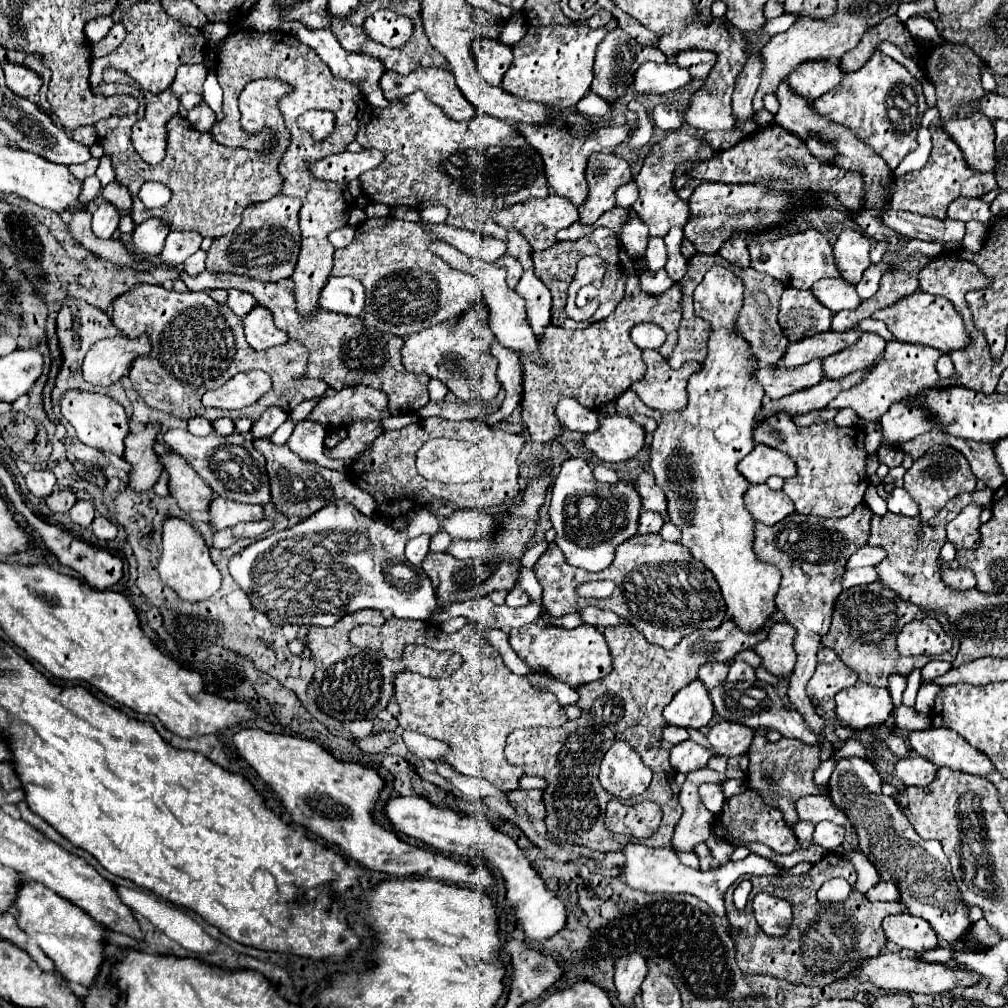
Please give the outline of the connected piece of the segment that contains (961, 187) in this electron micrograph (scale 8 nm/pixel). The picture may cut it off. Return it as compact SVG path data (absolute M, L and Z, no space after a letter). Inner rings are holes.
M931 124L929 130L931 130L931 140L933 140L931 156L921 170L909 172L909 174L895 180L895 194L891 200L891 208L915 212L921 216L933 216L933 218L941 220L941 218L945 218L947 206L953 200L957 200L959 196L979 198L979 196L987 194L989 190L993 190L997 186L997 182L995 182L995 176L991 172L989 174L973 172L965 164L963 152L957 148L957 144L949 138L949 134L943 128L937 128L935 124Z

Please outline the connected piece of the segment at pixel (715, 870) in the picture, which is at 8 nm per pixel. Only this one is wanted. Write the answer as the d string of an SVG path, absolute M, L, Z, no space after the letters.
M629 844L629 846L623 846L621 852L625 854L627 860L623 864L623 874L619 878L627 886L631 886L635 890L645 890L645 892L685 892L685 894L693 894L693 896L701 898L703 902L707 902L717 912L717 916L721 916L721 918L727 918L725 916L725 906L723 906L723 896L735 880L739 880L745 874L747 876L779 876L779 872L783 870L783 866L779 866L779 864L767 860L767 858L749 854L743 860L719 864L719 866L713 866L713 868L703 872L699 868L689 868L689 866L681 864L681 860L677 858L675 848L671 844L667 844L663 848L647 848L647 846L641 846L641 844Z

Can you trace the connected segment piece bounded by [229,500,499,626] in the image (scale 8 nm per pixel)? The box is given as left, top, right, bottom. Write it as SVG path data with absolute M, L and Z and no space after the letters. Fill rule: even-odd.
M337 500L337 502L331 502L331 504L323 506L321 510L317 510L301 524L297 524L289 530L271 534L263 540L257 540L251 546L247 546L245 550L237 552L233 556L233 560L229 562L229 572L231 572L233 580L247 592L253 608L265 612L269 616L269 620L277 626L283 626L283 624L333 626L343 616L353 614L363 608L377 608L377 610L389 612L401 620L429 622L431 616L441 610L429 576L407 576L405 580L401 580L391 574L391 568L395 564L411 566L409 560L405 558L405 544L413 536L419 536L421 532L433 536L441 528L447 530L451 534L451 538L465 538L465 540L485 538L485 536L489 538L495 532L497 524L499 522L495 516L489 516L481 510L463 508L463 510L457 510L451 518L441 520L441 518L435 518L427 508L417 508L417 512L409 514L409 526L403 532L397 532L391 524L389 526L377 524L375 520L363 516L353 504Z

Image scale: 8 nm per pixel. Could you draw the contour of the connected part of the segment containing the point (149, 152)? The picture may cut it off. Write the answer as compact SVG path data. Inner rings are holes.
M165 90L161 94L145 92L147 110L143 120L131 128L131 142L147 164L159 164L165 158L167 122L179 114L179 98Z

